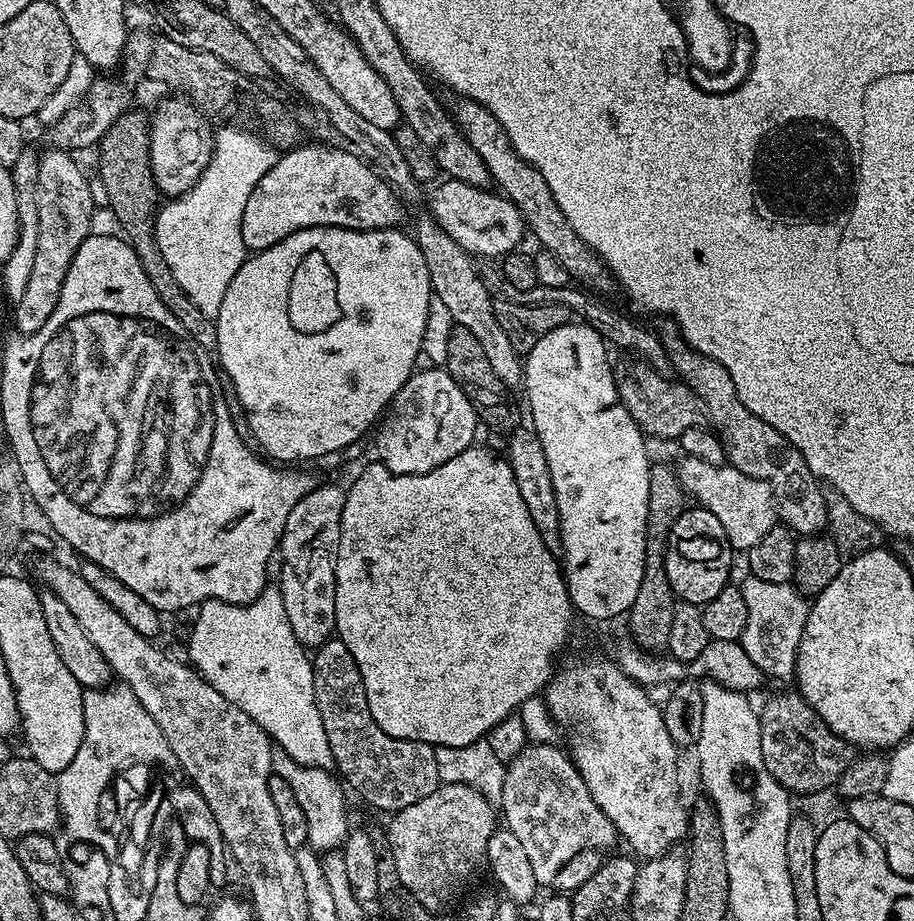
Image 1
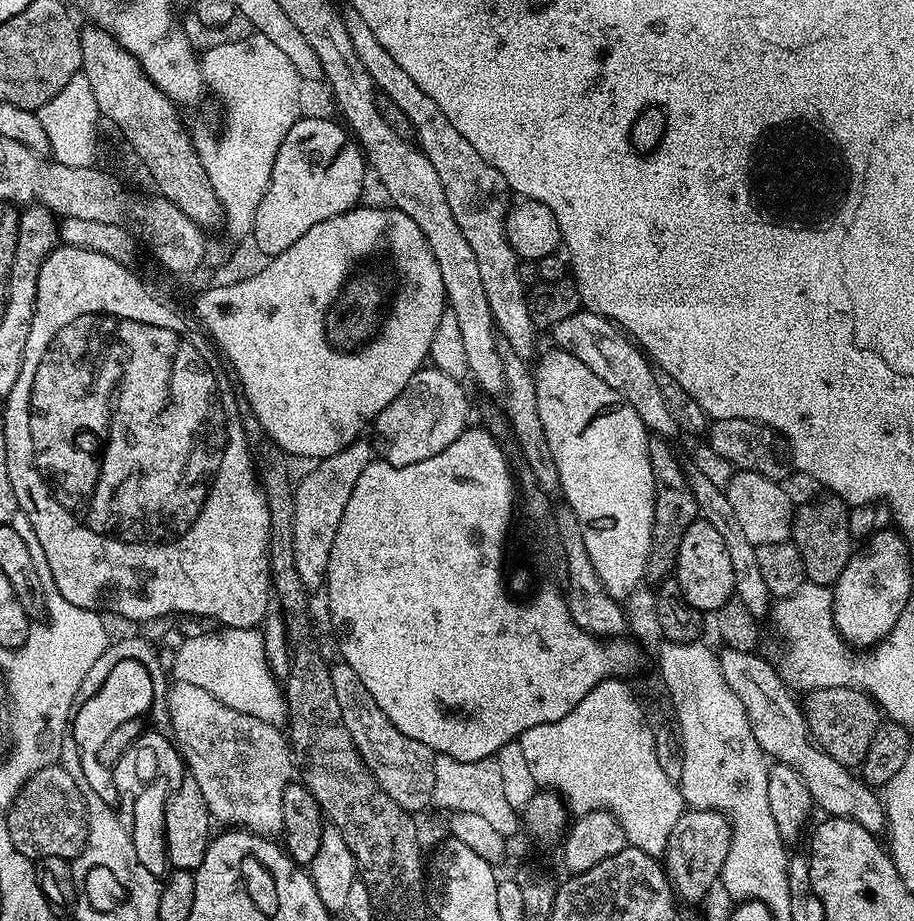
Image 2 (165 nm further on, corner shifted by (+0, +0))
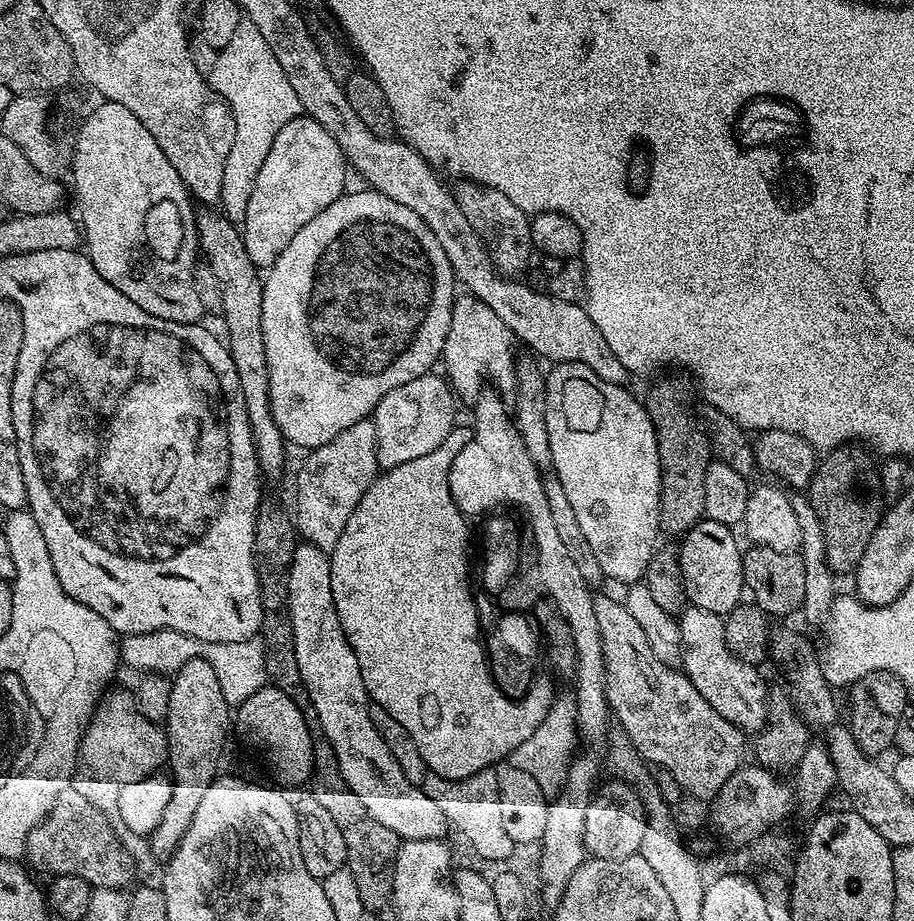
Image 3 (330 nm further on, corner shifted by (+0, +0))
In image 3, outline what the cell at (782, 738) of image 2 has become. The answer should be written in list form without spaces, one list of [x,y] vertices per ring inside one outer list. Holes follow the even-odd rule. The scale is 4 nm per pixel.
[[[689,606],[680,613],[678,619],[680,622],[680,641],[684,647],[682,671],[694,686],[694,690],[698,690],[698,694],[702,694],[702,698],[706,698],[706,702],[710,702],[710,706],[714,706],[714,710],[718,710],[718,714],[722,714],[722,718],[726,718],[726,722],[738,726],[741,732],[755,734],[762,731],[764,723],[768,720],[770,691],[768,692],[763,678],[760,677],[761,669],[757,665],[742,662],[726,647],[724,617],[714,614],[710,610]]]

